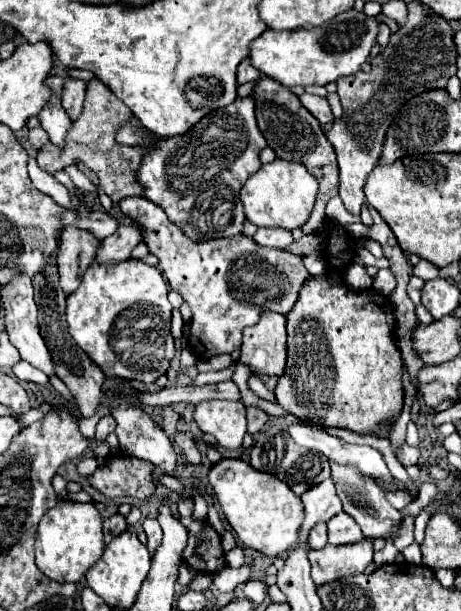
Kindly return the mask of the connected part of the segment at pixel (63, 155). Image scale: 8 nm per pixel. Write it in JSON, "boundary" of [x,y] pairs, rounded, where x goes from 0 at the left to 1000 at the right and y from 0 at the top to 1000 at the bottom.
{"boundary":[[[202,128],[189,134],[184,177],[180,187],[163,196],[158,209],[150,213],[141,226],[141,242],[128,242],[119,236],[89,242],[80,265],[106,285],[119,285],[154,268],[171,268],[171,265],[189,268],[202,282],[210,282],[223,314],[245,331],[258,331],[275,321],[310,321],[310,304],[293,298],[293,278],[302,278],[302,259],[310,259],[310,245],[293,245],[293,239],[258,239],[258,232],[249,232],[254,213],[275,206],[284,193],[289,193],[284,180],[267,167],[254,167],[249,154],[223,134]]]}

